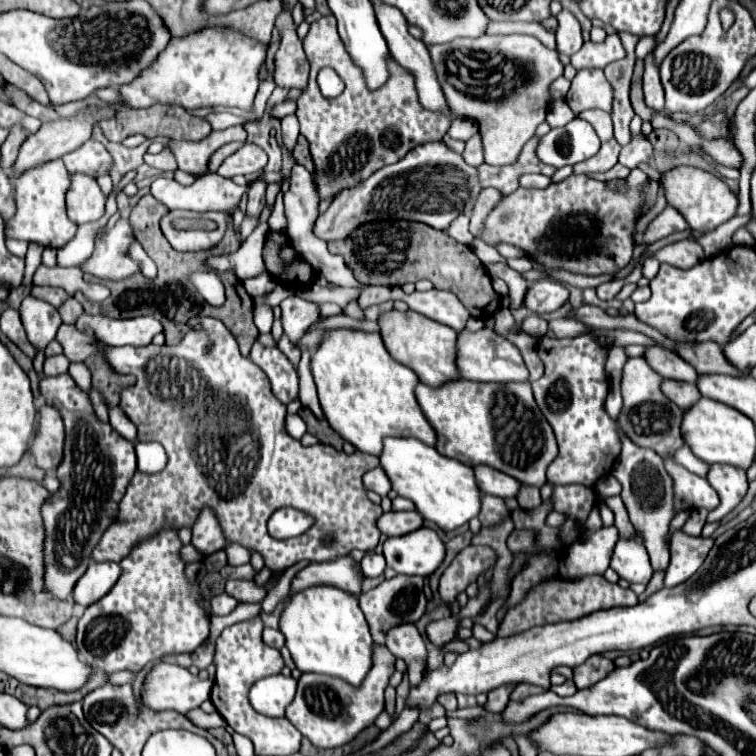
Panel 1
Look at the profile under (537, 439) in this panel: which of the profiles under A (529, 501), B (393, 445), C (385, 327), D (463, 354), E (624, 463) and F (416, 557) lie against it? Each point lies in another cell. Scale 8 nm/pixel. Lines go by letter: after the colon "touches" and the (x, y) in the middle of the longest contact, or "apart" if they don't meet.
A: touches (529, 484)
B: touches (452, 457)
C: touches (440, 384)
D: touches (491, 382)
E: apart
F: apart

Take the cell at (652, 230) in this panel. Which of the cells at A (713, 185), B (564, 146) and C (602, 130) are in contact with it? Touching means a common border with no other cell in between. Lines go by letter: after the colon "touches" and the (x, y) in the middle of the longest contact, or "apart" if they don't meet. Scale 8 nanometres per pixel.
A: touches (679, 213)
B: apart
C: apart

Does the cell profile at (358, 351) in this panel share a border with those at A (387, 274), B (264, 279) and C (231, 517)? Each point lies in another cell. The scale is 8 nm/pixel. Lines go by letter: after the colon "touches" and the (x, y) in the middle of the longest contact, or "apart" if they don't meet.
A: apart
B: apart
C: touches (367, 453)

